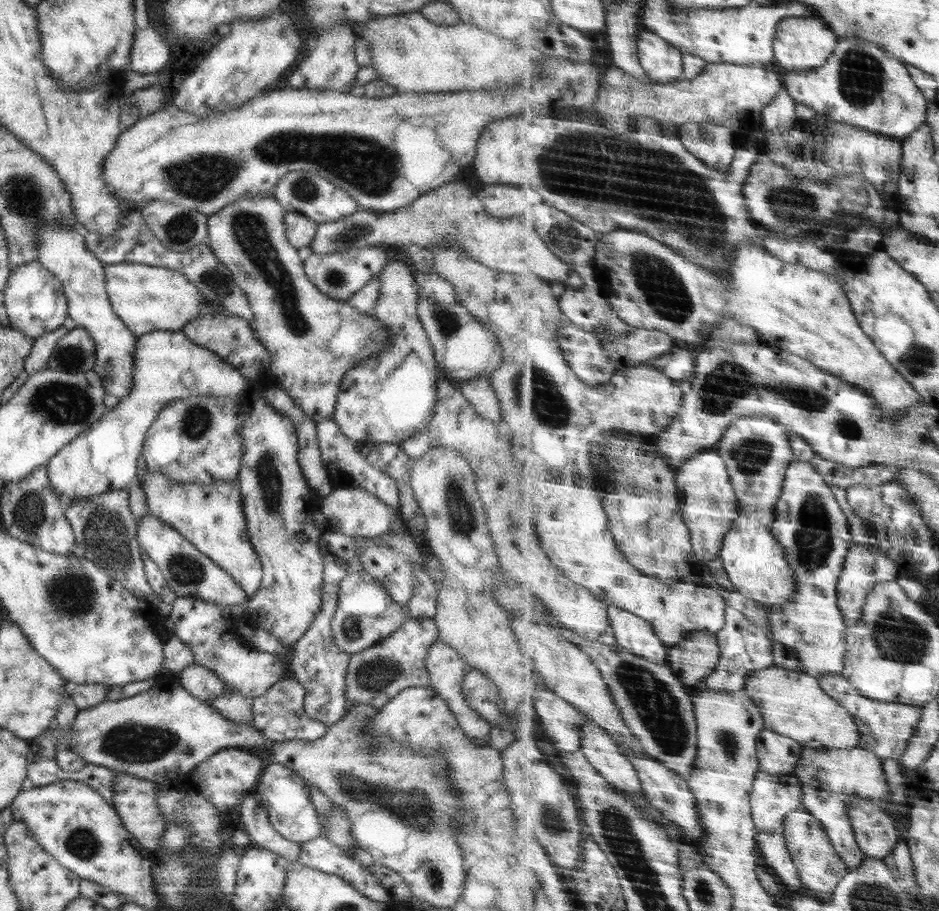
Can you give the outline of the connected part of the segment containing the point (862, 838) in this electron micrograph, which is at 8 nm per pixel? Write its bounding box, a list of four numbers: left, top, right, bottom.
[848,802,900,858]

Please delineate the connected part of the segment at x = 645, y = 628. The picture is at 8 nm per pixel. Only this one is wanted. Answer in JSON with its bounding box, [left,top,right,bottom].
[609,606,671,665]

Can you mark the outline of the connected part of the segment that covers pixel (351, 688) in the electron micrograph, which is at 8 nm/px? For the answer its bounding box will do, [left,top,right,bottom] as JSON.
[346,616,440,708]

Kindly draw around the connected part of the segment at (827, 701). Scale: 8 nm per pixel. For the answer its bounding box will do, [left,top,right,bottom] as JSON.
[744,664,862,748]

